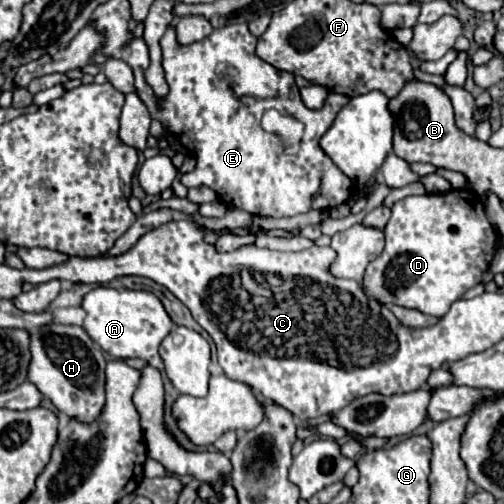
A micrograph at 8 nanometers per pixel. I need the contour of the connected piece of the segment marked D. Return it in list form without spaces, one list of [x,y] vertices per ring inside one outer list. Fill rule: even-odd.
[[[461,188],[445,194],[423,194],[407,196],[393,204],[391,220],[385,226],[385,250],[377,260],[367,266],[363,288],[367,296],[379,300],[381,304],[399,304],[405,308],[417,308],[423,314],[441,318],[447,308],[463,294],[481,282],[483,272],[489,268],[491,258],[495,256],[497,232],[485,216],[485,208],[477,192]]]

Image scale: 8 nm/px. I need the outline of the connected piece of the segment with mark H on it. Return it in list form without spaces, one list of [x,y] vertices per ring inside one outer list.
[[[45,324],[29,332],[31,362],[27,380],[33,382],[61,412],[75,420],[95,420],[105,400],[105,358],[81,326]]]

